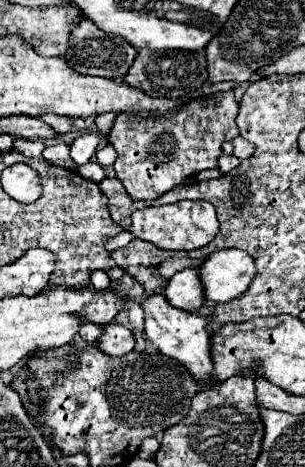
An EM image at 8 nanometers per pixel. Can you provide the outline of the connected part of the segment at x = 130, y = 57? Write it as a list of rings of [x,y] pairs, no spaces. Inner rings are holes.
[[[84,18],[80,22],[80,26],[76,26],[76,30],[72,34],[72,42],[68,46],[66,60],[80,74],[104,76],[104,78],[114,78],[114,80],[116,78],[124,78],[128,68],[132,66],[132,62],[136,58],[136,50],[128,42],[122,42],[122,44],[116,44],[116,42],[120,42],[116,36],[106,36],[94,22]]]

